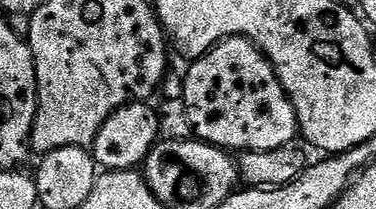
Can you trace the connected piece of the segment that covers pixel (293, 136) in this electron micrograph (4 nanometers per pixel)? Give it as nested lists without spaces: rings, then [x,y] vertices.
[[[223,39],[210,48],[202,58],[191,64],[188,75],[183,76],[184,98],[182,106],[188,114],[188,123],[193,127],[195,138],[223,147],[232,153],[246,151],[269,151],[295,144],[298,139],[300,122],[290,97],[280,84],[272,63],[248,39]]]

